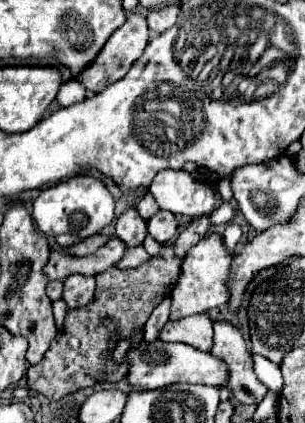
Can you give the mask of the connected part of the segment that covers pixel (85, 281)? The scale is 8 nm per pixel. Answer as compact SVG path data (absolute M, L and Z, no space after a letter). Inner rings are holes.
M73 273L69 275L65 281L65 291L63 291L63 299L69 305L69 309L75 307L83 307L93 299L93 291L95 291L95 277L85 277L81 273Z

